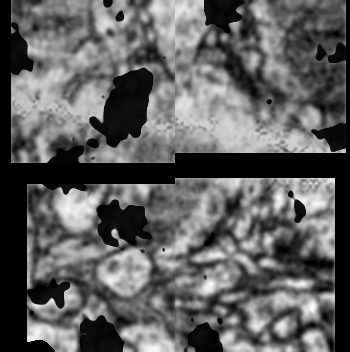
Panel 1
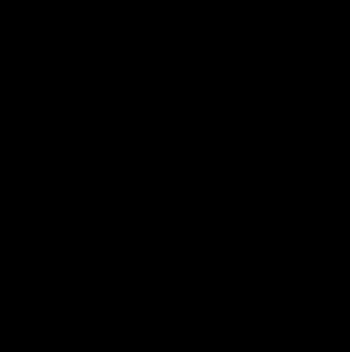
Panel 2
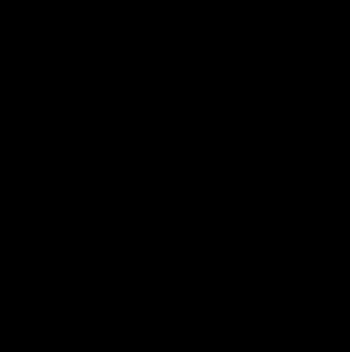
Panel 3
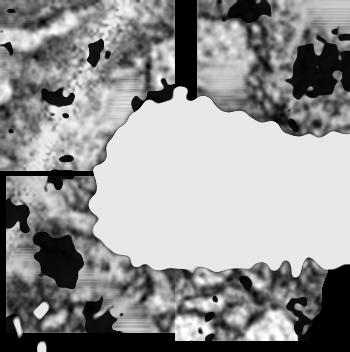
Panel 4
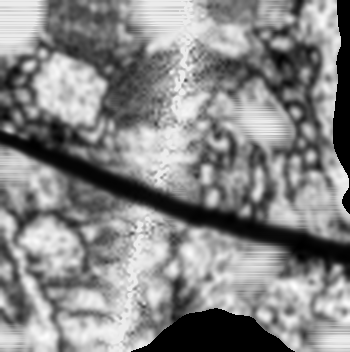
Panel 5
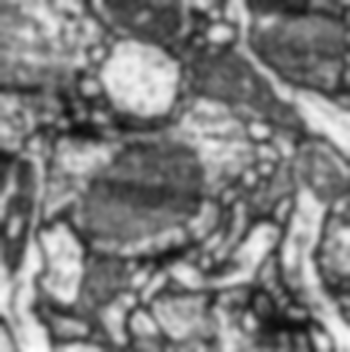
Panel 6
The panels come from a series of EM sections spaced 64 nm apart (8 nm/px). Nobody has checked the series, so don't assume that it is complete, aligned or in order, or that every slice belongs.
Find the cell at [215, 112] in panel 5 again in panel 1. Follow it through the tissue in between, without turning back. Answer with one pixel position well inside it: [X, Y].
[310, 117]

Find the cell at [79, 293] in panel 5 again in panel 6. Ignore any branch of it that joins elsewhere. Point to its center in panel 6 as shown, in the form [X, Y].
[66, 327]

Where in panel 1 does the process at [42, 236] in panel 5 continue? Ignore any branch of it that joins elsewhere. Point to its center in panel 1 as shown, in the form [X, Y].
[125, 272]

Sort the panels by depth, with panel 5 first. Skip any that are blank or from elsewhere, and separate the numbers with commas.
5, 6, 4, 1

